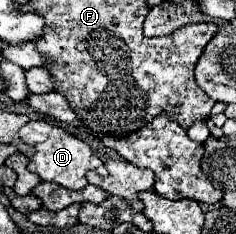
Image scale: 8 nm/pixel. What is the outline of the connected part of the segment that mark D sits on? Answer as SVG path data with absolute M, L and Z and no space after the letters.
M30 120L20 130L20 138L26 144L32 144L36 148L36 154L28 164L28 170L36 172L42 180L56 182L56 184L60 184L64 188L70 188L70 190L82 190L82 188L88 186L88 180L86 180L88 170L92 170L92 172L96 172L100 176L106 176L106 168L104 168L102 160L94 154L94 150L84 140L64 132L58 126L52 126L48 122L44 122L44 120Z

